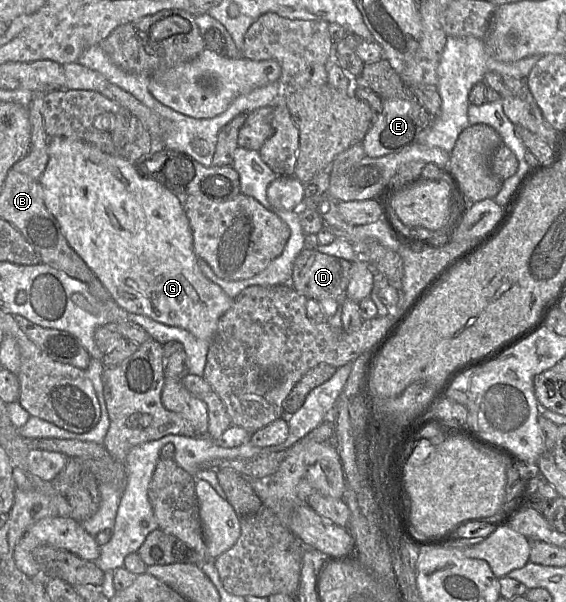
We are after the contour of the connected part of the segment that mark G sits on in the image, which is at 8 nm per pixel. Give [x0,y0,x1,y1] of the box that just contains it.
[38,138,233,341]

